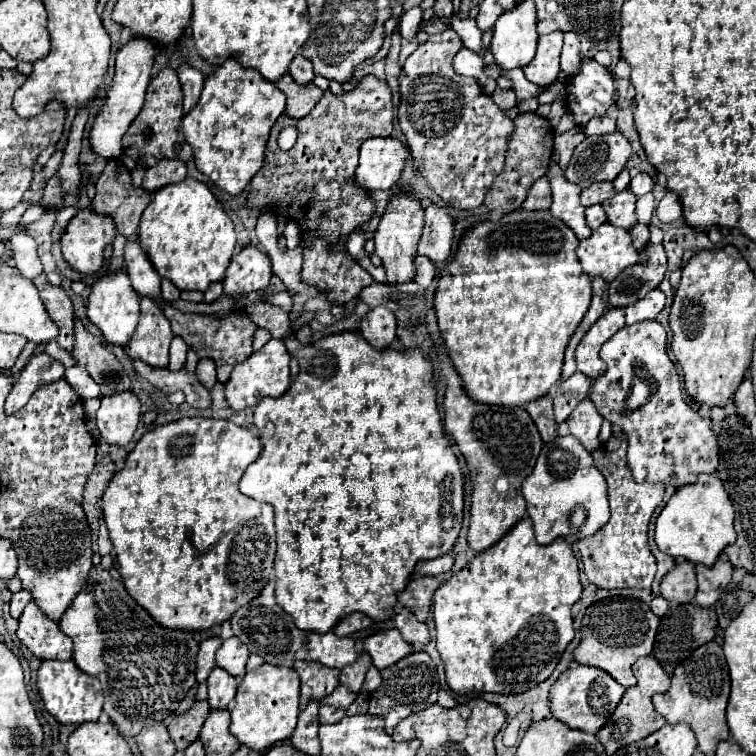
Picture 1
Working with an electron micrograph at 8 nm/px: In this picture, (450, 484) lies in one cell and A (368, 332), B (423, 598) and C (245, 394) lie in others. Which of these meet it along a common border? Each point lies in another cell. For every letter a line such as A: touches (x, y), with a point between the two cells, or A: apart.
A: touches (371, 343)
B: touches (403, 588)
C: touches (273, 397)

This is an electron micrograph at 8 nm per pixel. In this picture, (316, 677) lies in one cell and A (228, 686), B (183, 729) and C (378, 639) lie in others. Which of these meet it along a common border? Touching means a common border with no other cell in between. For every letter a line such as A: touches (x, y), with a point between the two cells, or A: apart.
A: apart
B: apart
C: apart

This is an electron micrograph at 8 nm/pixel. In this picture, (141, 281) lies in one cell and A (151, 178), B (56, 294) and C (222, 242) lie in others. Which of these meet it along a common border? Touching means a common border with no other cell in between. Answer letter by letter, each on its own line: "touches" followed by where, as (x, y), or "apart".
A: apart
B: apart
C: touches (149, 258)

